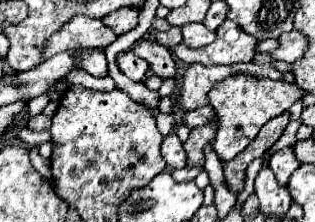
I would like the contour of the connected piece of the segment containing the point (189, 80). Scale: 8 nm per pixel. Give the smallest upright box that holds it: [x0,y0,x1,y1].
[178,64,240,110]

